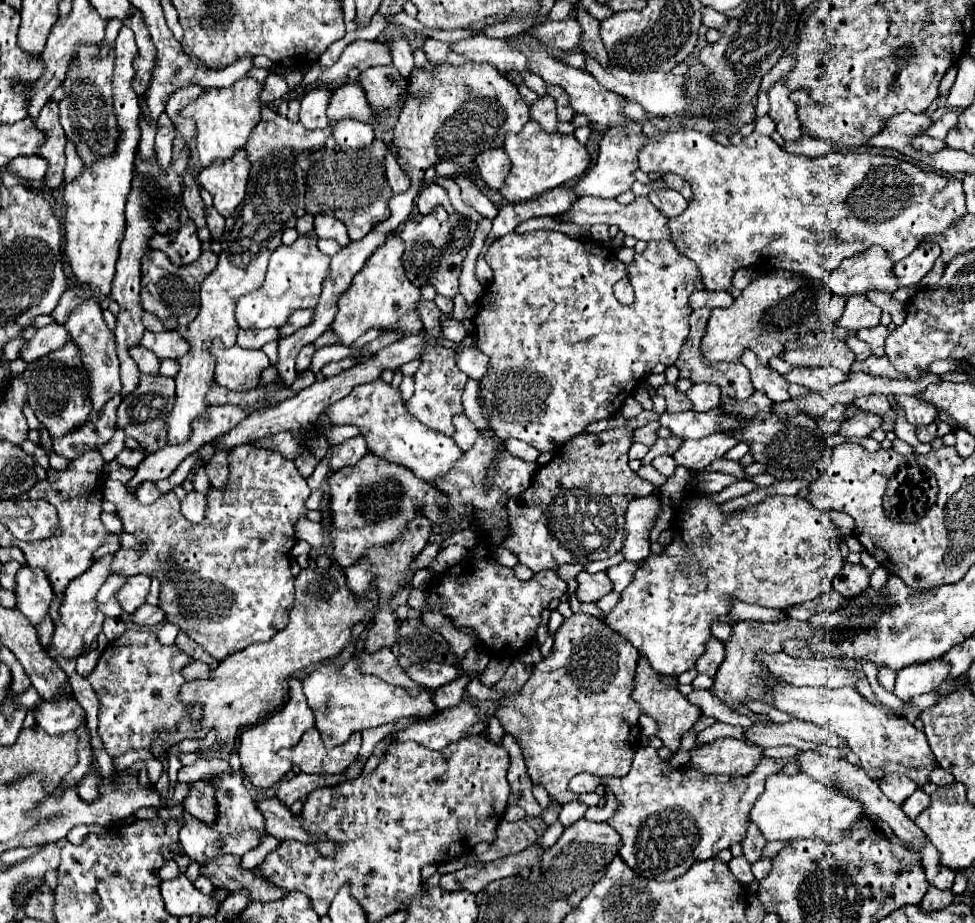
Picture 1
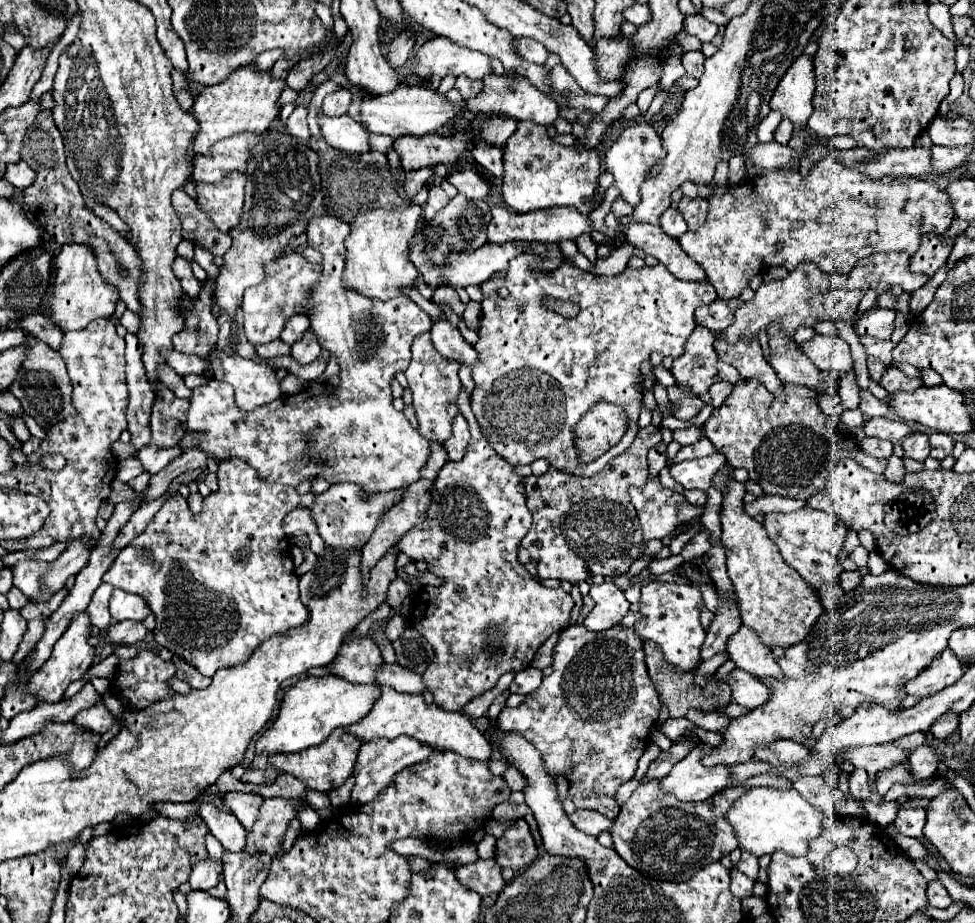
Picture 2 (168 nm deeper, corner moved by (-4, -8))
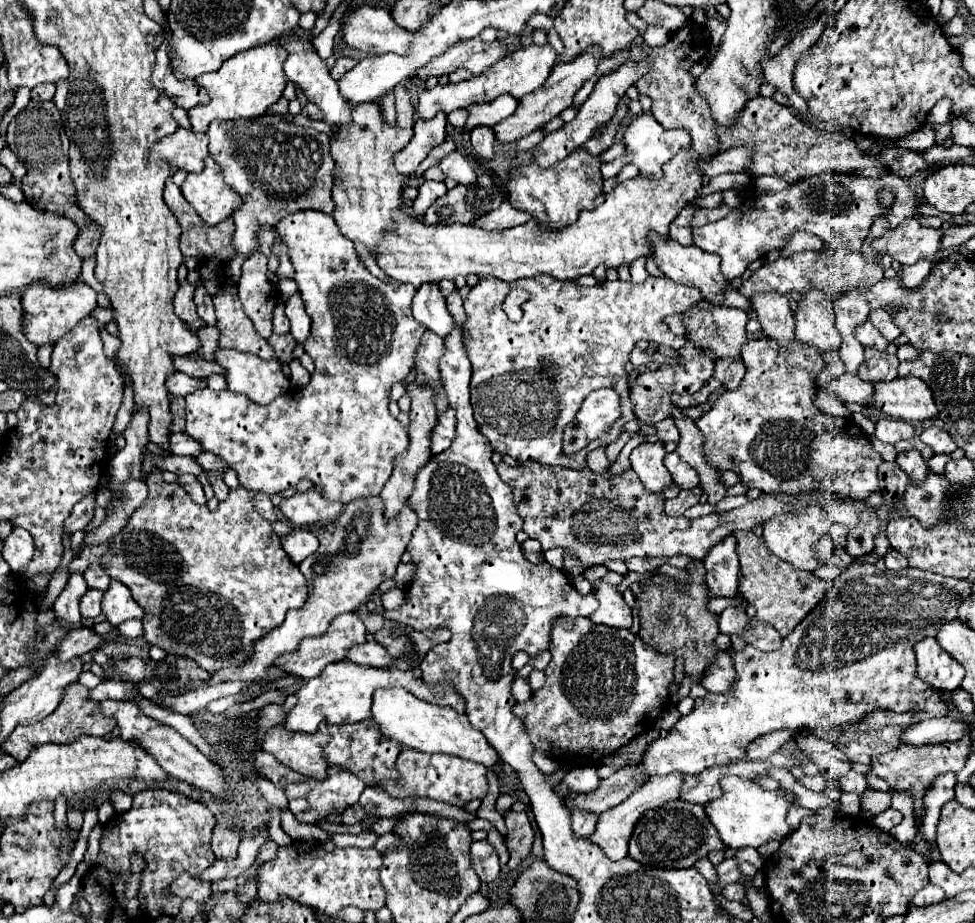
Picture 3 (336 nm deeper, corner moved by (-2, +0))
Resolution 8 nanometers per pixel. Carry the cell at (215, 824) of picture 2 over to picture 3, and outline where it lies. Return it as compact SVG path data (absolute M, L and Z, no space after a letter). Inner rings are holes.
M217 822L213 828L213 840L211 848L217 858L235 858L235 850L239 846L239 832L225 826L223 822Z

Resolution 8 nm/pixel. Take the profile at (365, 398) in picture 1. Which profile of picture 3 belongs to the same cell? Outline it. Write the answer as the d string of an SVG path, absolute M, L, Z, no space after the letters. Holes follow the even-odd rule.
M317 210L291 214L279 222L277 232L289 246L289 258L295 268L295 282L311 318L311 338L303 344L305 352L315 358L311 382L295 390L293 400L273 400L269 406L259 406L233 394L231 390L197 388L185 396L187 434L195 438L203 450L223 458L239 476L239 482L251 490L277 494L299 480L309 478L327 498L343 500L345 504L357 498L379 496L393 472L393 462L409 448L407 428L389 414L389 390L395 382L403 382L413 370L415 342L419 342L425 326L411 314L415 288L397 280L381 282L365 270L355 254L351 240L343 238L335 218Z

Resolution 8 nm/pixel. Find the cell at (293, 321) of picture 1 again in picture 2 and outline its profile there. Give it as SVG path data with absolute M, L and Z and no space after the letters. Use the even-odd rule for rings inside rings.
M295 314L293 318L289 318L289 322L285 322L285 328L281 332L281 340L287 344L293 344L303 336L305 328L309 328L309 318L305 314Z

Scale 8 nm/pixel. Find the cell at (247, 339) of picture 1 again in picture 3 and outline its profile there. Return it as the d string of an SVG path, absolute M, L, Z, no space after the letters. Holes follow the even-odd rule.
M273 334L273 336L267 338L267 342L269 342L269 344L273 346L273 350L277 352L279 362L289 364L289 362L293 360L291 352L293 352L297 342L291 338L291 334L281 334L281 336L279 336L279 334Z

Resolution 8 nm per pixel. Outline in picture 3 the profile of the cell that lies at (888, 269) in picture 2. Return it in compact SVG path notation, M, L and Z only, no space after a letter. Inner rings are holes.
M911 218L911 222L903 222L903 226L889 232L885 250L893 260L911 266L921 258L929 260L939 250L939 238L939 230L925 228L917 218Z

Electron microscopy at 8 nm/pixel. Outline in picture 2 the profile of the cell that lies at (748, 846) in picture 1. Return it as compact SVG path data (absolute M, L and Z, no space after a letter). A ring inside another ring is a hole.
M743 852L741 860L739 860L739 862L737 862L733 868L737 868L737 870L739 870L739 872L743 872L745 876L749 876L753 882L757 882L759 864L757 864L757 858L755 858L753 854L749 854L749 852Z

